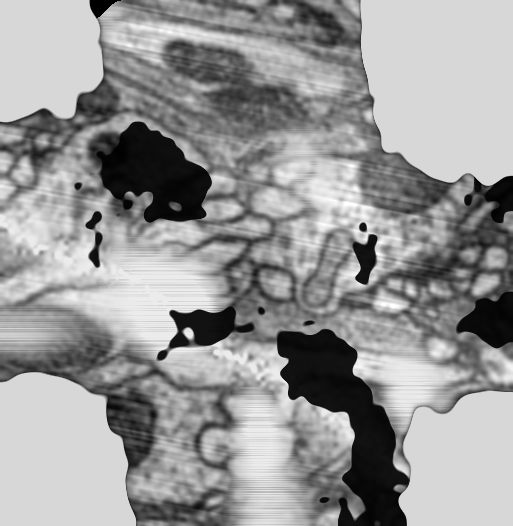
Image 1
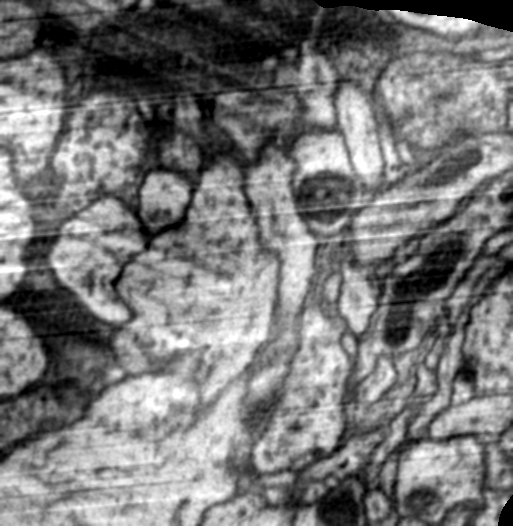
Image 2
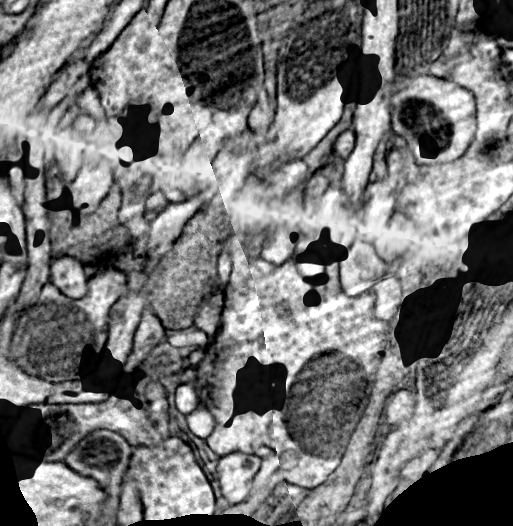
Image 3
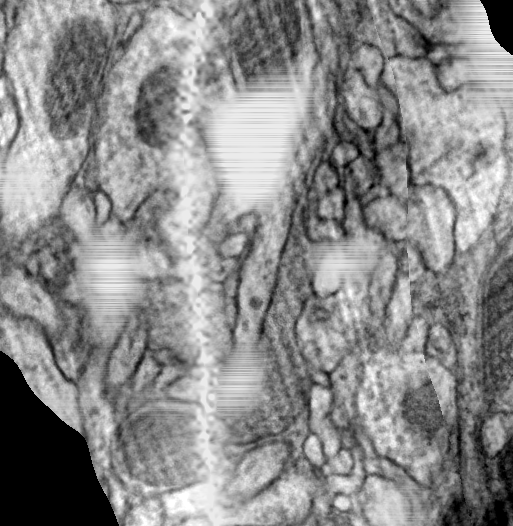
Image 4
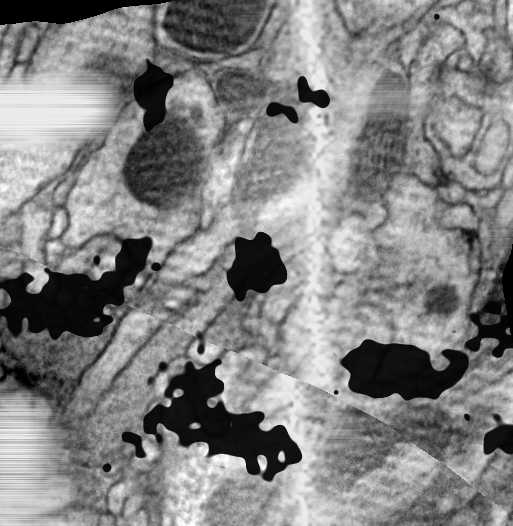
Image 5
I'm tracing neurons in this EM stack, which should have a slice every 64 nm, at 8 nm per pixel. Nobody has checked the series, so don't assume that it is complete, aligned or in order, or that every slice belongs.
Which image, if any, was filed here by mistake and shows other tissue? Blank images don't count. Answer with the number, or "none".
2

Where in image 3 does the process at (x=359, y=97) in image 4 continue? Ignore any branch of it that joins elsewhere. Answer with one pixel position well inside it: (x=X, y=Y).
(x=437, y=119)

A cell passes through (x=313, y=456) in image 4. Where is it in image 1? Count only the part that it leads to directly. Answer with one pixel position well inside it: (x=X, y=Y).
(x=441, y=288)

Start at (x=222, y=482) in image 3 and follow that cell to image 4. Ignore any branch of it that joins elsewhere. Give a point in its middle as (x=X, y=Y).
(x=387, y=508)

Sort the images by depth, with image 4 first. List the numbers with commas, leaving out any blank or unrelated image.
4, 5, 1, 3

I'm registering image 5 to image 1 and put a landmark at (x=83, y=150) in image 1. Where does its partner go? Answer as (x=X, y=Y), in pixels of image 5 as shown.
(x=453, y=279)

